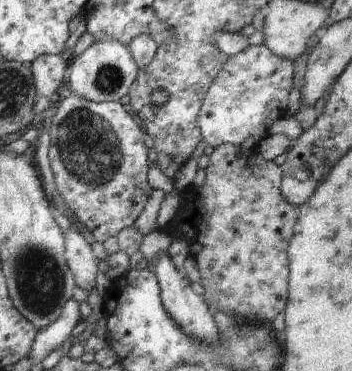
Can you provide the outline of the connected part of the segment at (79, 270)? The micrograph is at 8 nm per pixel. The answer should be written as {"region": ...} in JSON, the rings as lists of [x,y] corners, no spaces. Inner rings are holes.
{"region":[[[74,226],[66,233],[66,258],[74,273],[77,286],[90,292],[95,289],[99,270],[99,258],[96,256],[92,241],[82,236]]]}

